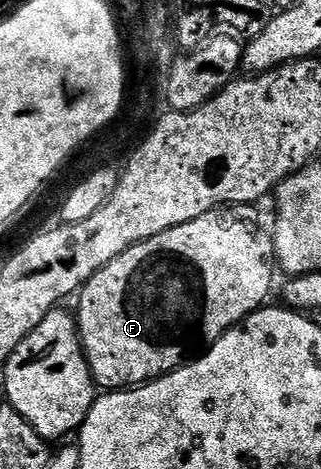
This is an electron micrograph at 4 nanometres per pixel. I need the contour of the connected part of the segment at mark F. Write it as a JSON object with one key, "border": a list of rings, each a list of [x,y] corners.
{"border":[[[227,205],[219,209],[213,209],[209,213],[199,215],[199,219],[191,219],[191,223],[183,223],[179,227],[171,227],[159,235],[155,235],[146,241],[140,241],[135,247],[123,251],[107,267],[103,267],[80,290],[81,302],[75,308],[75,316],[79,322],[81,345],[85,348],[85,357],[89,361],[89,370],[93,372],[94,382],[102,390],[120,391],[138,385],[144,385],[147,381],[153,381],[164,373],[174,373],[183,365],[196,361],[201,354],[239,322],[250,317],[266,304],[269,292],[273,289],[273,269],[275,270],[275,254],[273,251],[273,235],[267,228],[261,226],[261,217],[256,213],[253,205]]]}

